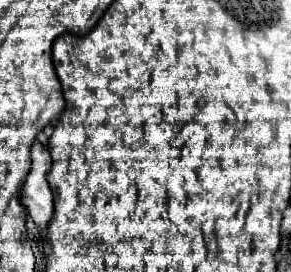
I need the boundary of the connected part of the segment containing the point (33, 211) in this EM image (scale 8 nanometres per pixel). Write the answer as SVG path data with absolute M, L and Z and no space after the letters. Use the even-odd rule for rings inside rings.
M34 141L34 145L30 147L30 159L32 159L32 167L30 173L26 175L26 181L22 183L20 201L26 207L28 217L40 229L44 229L54 213L54 195L46 181L46 173L52 161L48 149L40 141Z

